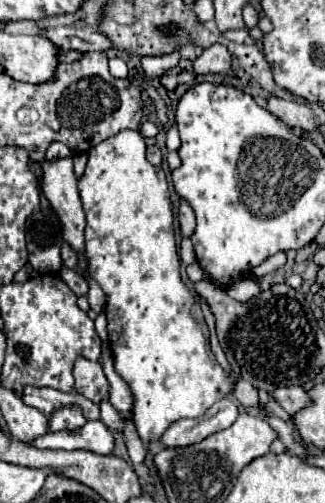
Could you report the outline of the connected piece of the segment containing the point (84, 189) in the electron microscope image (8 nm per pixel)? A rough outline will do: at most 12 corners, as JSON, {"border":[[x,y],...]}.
{"border":[[139,131],[89,151],[85,259],[145,443],[233,391]]}

